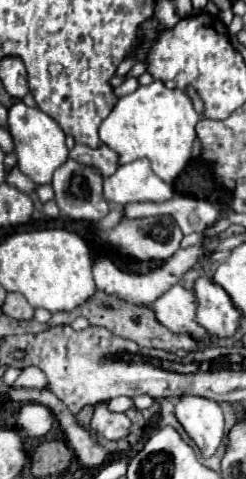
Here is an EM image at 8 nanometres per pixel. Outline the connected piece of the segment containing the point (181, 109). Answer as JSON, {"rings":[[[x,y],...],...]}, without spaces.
{"rings":[[[153,81],[117,99],[109,117],[99,127],[99,139],[119,155],[119,165],[145,157],[151,161],[153,173],[165,183],[171,183],[191,159],[197,121],[199,115],[185,91],[167,89],[161,81]]]}

